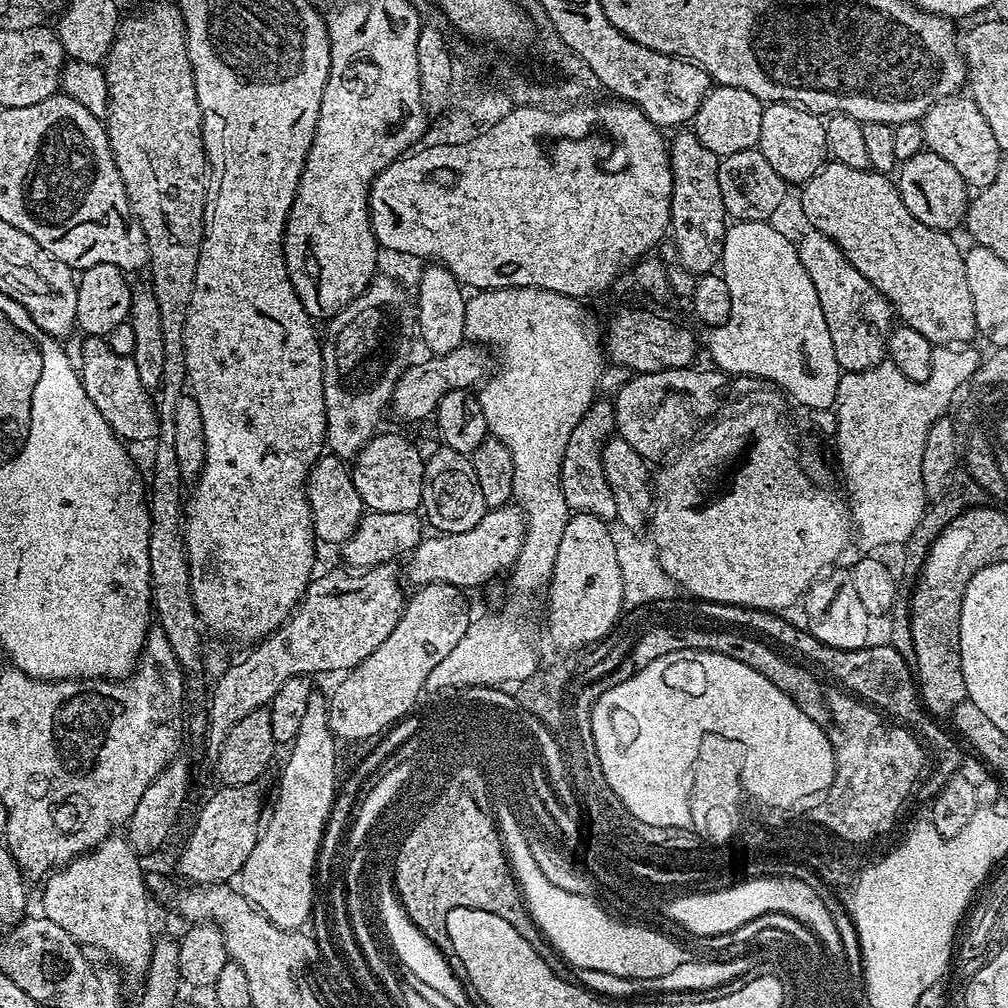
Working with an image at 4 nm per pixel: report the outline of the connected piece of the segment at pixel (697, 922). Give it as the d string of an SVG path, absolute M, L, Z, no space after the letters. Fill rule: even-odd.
M791 876L744 878L741 884L732 884L729 888L720 886L717 895L680 900L671 909L673 915L670 920L673 925L681 924L696 936L718 938L725 930L739 926L740 920L748 920L748 916L756 916L756 912L768 912L768 908L784 908L784 912L800 916L804 923L811 924L827 940L827 947L836 951L841 949L838 929L830 910L826 908L823 895L805 881Z

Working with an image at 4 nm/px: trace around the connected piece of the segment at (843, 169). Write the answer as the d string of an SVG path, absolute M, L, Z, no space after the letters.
M829 162L821 168L817 176L811 176L799 189L800 192L800 208L804 211L804 216L809 220L811 227L815 231L826 234L826 238L830 238L842 250L842 254L846 254L846 258L854 266L854 270L858 270L858 274L862 274L862 278L866 278L873 284L887 300L892 301L892 306L897 317L900 316L905 325L914 330L918 330L918 334L922 334L927 340L933 344L963 344L971 341L977 335L976 319L974 318L974 301L970 298L970 286L966 283L966 266L964 265L964 252L951 239L953 238L947 232L939 232L937 228L926 226L922 222L918 222L918 218L914 218L914 214L910 214L910 210L906 210L906 202L902 202L900 197L900 189L885 173L874 172L868 168L862 170L854 170L850 166L842 166L835 162Z

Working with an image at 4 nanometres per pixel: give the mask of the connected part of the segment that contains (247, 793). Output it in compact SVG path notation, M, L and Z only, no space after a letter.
M256 784L217 787L217 792L205 802L196 816L196 825L180 852L180 872L196 886L222 884L239 877L250 850L262 831L260 792Z

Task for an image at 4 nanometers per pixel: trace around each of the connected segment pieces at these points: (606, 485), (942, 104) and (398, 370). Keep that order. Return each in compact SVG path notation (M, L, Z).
M600 398L574 426L570 438L566 442L566 450L560 467L560 485L566 494L566 506L569 513L594 514L598 518L612 522L616 520L616 503L610 490L610 482L606 482L606 474L602 470L602 450L604 443L613 435L616 426L616 413L611 399Z
M957 94L938 101L930 106L930 110L922 117L922 123L927 151L938 154L938 158L946 158L946 162L950 162L958 174L965 178L991 178L996 175L996 165L1002 159L1002 150L998 146L998 138L994 138L994 130L990 130L990 122L982 118L971 95Z
M373 275L364 291L327 321L328 333L322 336L324 409L328 423L326 444L331 455L341 458L355 458L377 435L380 412L389 411L396 383L410 367L412 339L415 341L418 336L416 306L410 292L408 296L398 281L380 275Z

